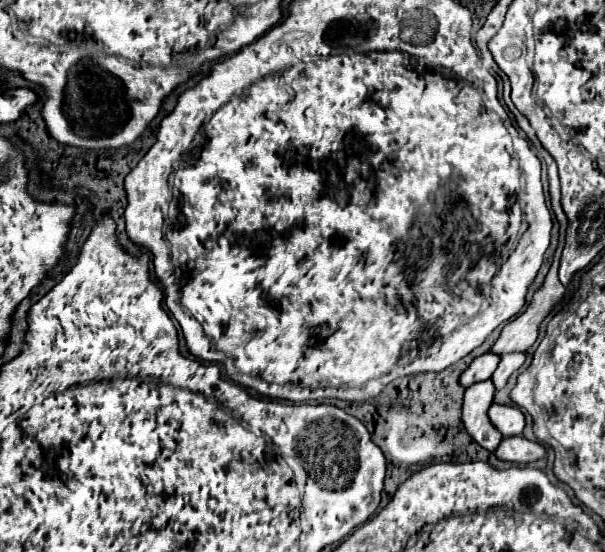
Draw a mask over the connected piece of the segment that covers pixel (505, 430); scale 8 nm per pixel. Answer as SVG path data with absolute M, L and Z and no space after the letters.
M492 404L488 410L488 418L502 436L518 436L524 428L524 414L516 406L500 406Z

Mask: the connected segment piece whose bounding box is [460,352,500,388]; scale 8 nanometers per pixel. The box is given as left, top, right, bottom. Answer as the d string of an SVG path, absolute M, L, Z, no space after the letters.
M492 352L478 356L478 358L464 370L464 374L460 376L460 384L462 384L464 388L468 388L468 386L472 386L472 384L476 384L476 382L490 380L492 374L494 374L494 370L496 370L496 366L498 366L498 362L500 362L500 356L496 356L496 354L492 354Z

